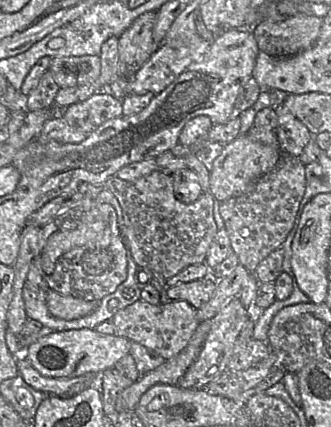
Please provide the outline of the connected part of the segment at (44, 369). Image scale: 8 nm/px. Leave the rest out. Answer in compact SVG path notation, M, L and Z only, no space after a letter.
M94 329L53 332L23 351L23 356L42 376L69 380L85 374L98 374L130 354L131 341L117 335L102 335Z

